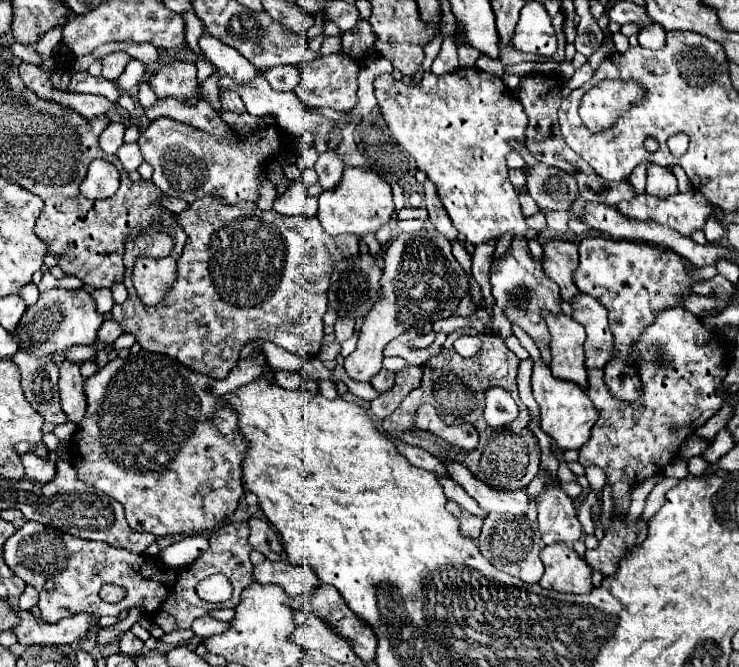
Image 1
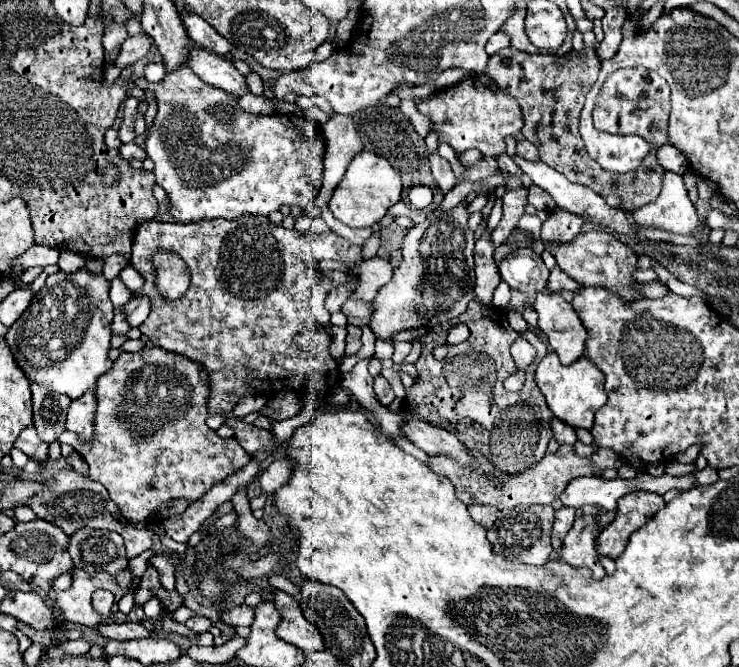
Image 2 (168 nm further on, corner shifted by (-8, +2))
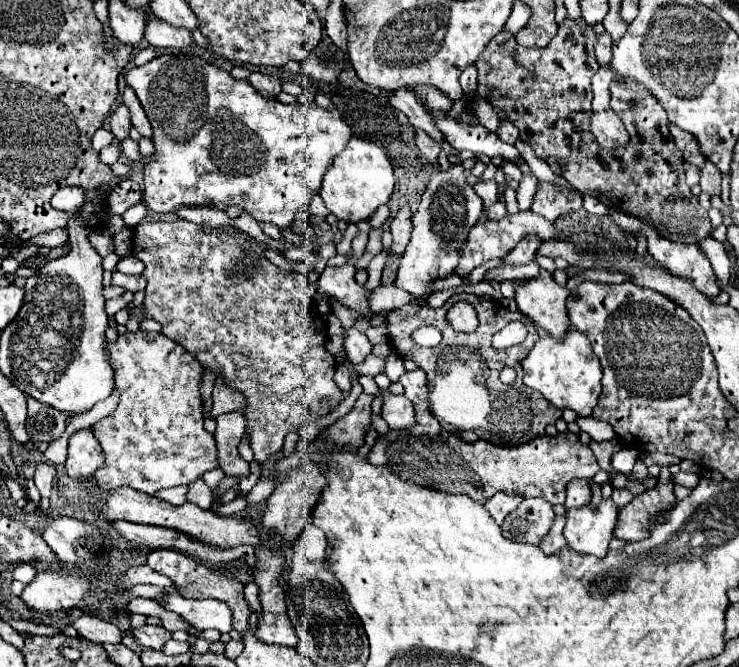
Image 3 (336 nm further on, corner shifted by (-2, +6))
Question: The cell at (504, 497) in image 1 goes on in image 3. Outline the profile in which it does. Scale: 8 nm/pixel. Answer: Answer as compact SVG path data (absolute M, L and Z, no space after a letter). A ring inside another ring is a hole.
M389 389L381 391L381 417L387 421L391 429L405 429L413 425L415 411L411 401L405 395L395 395Z

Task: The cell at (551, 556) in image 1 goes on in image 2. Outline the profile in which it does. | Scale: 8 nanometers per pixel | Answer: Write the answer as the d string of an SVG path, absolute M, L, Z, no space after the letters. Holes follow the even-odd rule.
M585 513L583 517L575 519L575 525L563 539L563 545L559 549L559 561L571 565L571 567L587 567L593 571L593 579L603 579L605 569L599 563L599 557L595 553L595 537L599 535L599 529L595 525L593 513Z

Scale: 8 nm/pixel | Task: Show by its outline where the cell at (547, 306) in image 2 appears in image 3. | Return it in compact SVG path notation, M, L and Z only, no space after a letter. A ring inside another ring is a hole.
M541 269L541 273L529 279L525 285L515 287L515 301L519 311L557 339L561 339L569 329L565 307L567 297L569 289L559 287L553 275L545 269Z

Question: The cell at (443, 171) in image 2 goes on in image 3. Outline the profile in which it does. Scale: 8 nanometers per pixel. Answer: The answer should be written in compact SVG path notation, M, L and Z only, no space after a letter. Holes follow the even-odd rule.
M415 129L415 139L417 139L417 147L421 149L421 153L431 161L435 163L437 161L437 155L441 151L441 147L437 145L437 141L433 141L423 129Z

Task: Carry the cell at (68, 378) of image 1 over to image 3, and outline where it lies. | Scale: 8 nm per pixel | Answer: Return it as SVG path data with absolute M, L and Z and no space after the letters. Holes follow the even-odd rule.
M81 429L71 435L69 455L65 463L65 471L71 477L79 477L79 475L91 477L95 471L103 467L103 463L105 463L105 457L93 433L89 433L87 429Z

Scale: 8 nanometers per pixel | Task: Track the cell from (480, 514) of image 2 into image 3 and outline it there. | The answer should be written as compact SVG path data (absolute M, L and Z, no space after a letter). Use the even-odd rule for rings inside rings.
M497 493L495 497L491 497L491 499L485 503L485 509L487 509L487 511L491 513L491 517L501 525L503 519L505 519L509 513L513 513L513 511L521 505L523 499L525 499L523 495L505 495L505 493Z

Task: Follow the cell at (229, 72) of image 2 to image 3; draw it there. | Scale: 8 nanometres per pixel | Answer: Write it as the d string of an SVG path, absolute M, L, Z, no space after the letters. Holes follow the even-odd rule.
M153 15L147 17L145 41L149 41L149 45L153 45L153 47L171 47L171 49L183 49L193 43L191 31L173 27Z

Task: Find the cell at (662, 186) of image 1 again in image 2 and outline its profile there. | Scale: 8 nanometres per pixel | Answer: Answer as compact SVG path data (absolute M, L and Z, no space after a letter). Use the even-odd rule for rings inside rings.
M667 171L663 177L659 197L639 207L635 211L635 219L643 221L647 227L661 227L679 235L691 235L691 231L699 229L699 219L687 195L683 177L671 171Z

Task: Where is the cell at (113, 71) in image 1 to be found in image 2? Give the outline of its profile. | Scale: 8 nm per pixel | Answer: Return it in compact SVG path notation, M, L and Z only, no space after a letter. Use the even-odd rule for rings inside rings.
M147 35L127 37L127 41L123 43L123 47L115 59L115 67L125 69L125 67L137 63L141 57L145 57L149 47L151 47L151 37L147 37Z

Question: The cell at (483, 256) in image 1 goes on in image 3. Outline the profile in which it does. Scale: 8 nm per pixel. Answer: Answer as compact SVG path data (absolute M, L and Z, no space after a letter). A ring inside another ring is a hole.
M499 199L497 203L493 203L489 209L487 209L487 217L493 219L493 221L499 221L501 217L507 215L507 209L505 209L505 201Z

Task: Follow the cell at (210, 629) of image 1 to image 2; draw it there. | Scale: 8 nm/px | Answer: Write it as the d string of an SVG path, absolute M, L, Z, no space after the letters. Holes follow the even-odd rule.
M239 605L239 607L233 607L229 611L225 611L225 623L231 625L231 627L249 627L251 621L253 621L253 609L247 607L247 605Z

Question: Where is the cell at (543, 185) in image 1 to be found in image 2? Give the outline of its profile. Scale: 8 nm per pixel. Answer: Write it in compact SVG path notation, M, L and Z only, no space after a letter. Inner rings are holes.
M519 141L517 143L517 153L519 157L523 157L525 161L539 161L539 155L537 155L537 147L529 141Z

